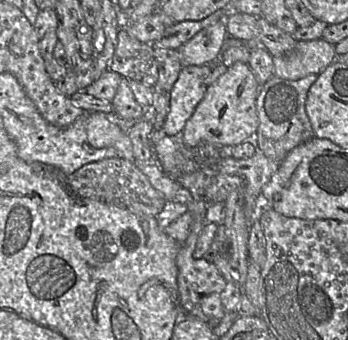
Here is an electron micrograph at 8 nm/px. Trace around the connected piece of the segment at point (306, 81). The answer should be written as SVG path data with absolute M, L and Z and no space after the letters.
M310 74L299 80L288 80L273 75L260 87L256 100L259 123L253 141L257 150L270 160L281 163L292 149L314 137L305 103L308 91L317 77L318 74Z

